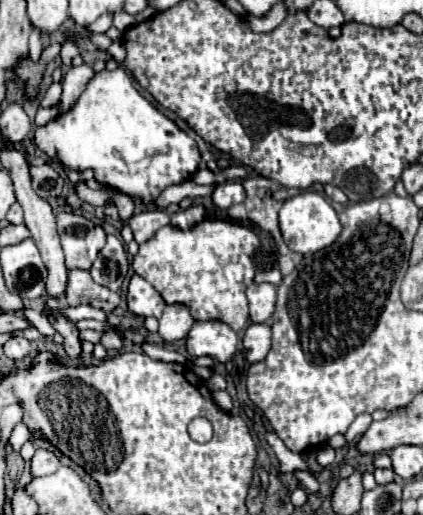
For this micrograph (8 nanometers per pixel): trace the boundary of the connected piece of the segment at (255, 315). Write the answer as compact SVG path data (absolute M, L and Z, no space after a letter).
M252 283L246 289L248 305L250 305L250 319L254 323L266 323L276 305L276 285L272 283Z

